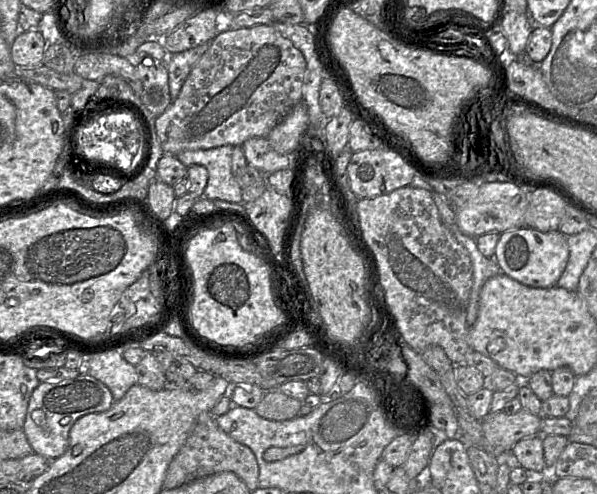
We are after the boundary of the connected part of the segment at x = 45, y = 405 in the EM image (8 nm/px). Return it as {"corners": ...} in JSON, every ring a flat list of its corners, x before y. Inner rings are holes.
{"corners":[[79,374,75,378,60,382,40,382,30,396,23,431,34,453,54,460,66,452,69,432,79,418,92,413,105,412,113,404,114,399,108,387,89,374],[36,409,45,413,45,426,38,426,33,421,32,412]]}

